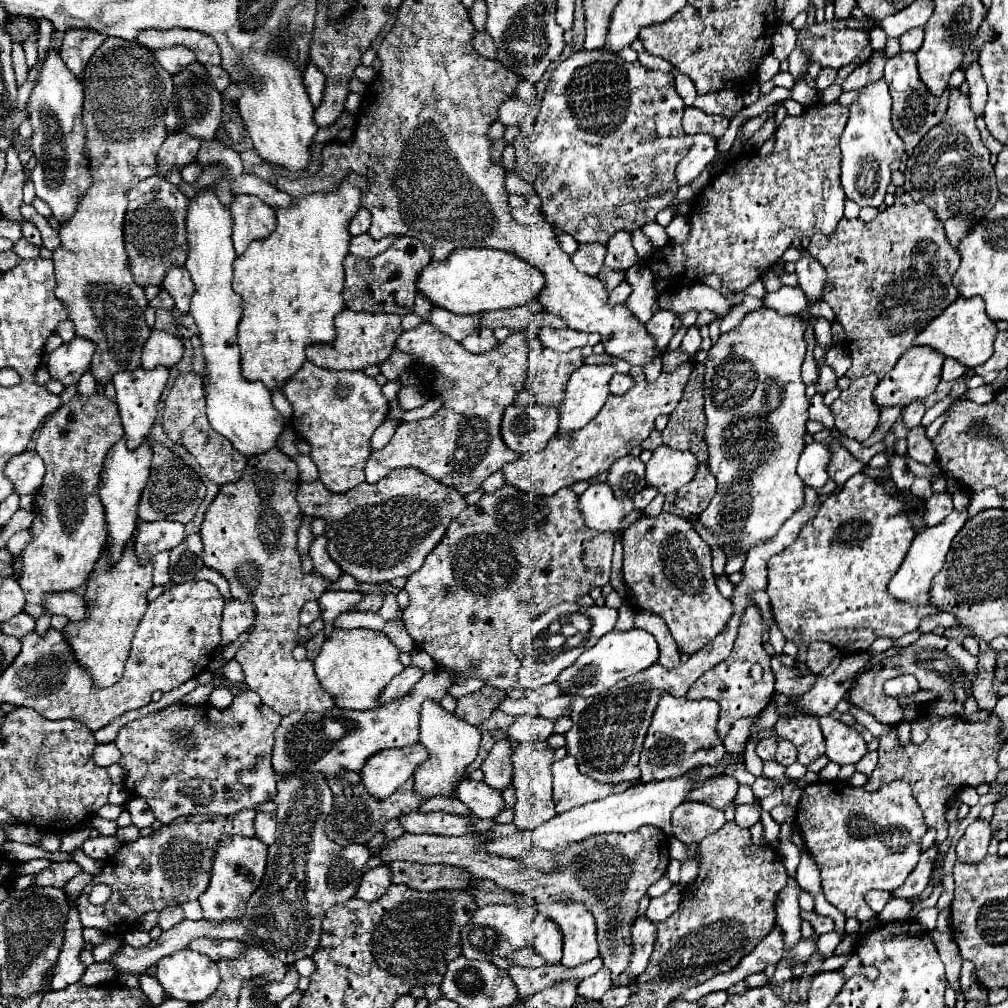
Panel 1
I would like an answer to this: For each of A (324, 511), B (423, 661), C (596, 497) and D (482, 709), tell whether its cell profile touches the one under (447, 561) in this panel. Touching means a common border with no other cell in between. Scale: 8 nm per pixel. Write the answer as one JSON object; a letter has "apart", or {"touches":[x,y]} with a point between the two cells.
{"A":{"touches":[438,542]},"B":{"touches":[428,655]},"C":{"touches":[585,523]},"D":{"touches":[497,687]}}

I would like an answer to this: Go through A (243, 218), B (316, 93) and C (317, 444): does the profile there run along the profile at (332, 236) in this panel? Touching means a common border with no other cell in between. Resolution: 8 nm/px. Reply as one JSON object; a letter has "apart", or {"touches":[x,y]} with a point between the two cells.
{"A":{"touches":[261,238]},"B":"apart","C":{"touches":[293,375]}}

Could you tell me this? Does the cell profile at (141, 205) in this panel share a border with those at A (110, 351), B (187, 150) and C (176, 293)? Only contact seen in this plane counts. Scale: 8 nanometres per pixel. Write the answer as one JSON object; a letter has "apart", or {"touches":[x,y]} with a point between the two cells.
{"A":{"touches":[123,232]},"B":{"touches":[160,176]},"C":{"touches":[168,270]}}

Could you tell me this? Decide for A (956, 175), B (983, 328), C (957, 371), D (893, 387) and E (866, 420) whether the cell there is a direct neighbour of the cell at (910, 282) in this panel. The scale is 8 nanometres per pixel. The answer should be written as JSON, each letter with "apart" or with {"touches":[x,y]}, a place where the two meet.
{"A":{"touches":[936,218]},"B":{"touches":[934,317]},"C":"apart","D":{"touches":[896,363]},"E":{"touches":[867,375]}}

